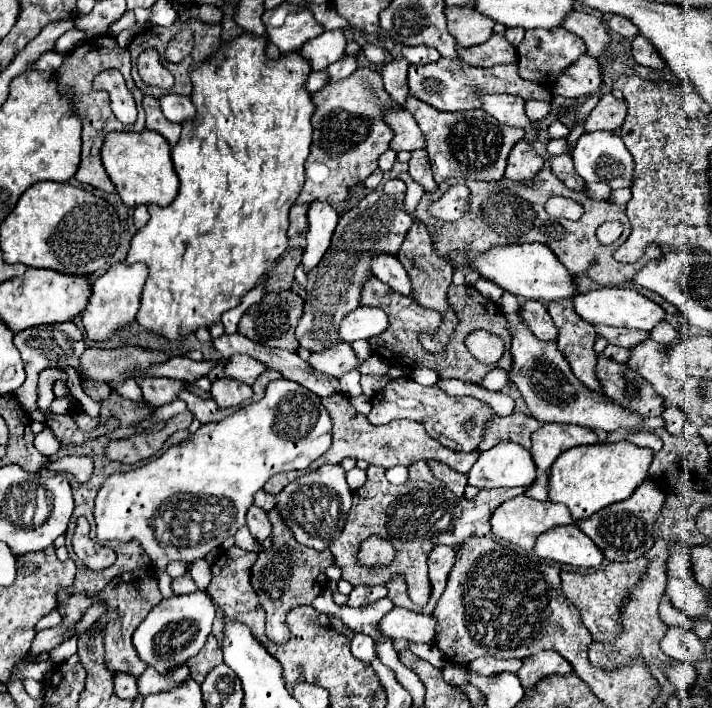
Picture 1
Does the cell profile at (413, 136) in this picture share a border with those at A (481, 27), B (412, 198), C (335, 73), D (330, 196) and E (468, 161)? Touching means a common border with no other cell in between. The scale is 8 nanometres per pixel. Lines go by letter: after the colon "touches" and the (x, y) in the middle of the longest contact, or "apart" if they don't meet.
A: apart
B: apart
C: apart
D: touches (389, 125)
E: touches (417, 124)

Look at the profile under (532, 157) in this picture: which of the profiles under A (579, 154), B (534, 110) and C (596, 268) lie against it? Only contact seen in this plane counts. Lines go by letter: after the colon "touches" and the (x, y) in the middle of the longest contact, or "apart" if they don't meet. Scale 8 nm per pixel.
A: apart
B: apart
C: touches (522, 180)

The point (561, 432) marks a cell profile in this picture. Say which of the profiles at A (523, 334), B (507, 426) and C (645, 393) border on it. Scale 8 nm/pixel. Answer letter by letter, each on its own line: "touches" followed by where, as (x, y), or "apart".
A: touches (586, 427)
B: touches (532, 434)
C: apart

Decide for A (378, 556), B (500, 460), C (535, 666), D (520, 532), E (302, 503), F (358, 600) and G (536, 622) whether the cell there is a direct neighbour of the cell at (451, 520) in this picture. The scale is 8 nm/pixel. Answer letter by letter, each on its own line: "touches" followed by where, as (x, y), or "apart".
A: touches (381, 540)
B: touches (503, 487)
C: apart
D: touches (500, 505)
E: touches (344, 521)
F: touches (369, 585)
G: touches (469, 537)

